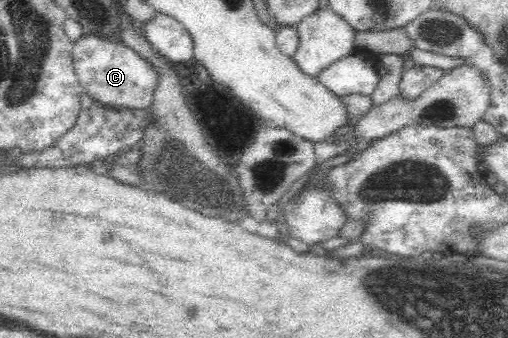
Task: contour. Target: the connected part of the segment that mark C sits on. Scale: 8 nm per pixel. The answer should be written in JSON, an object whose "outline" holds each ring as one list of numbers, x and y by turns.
{"outline":[[83,35,74,41,73,65,83,91,95,102,117,109,145,108,153,105,161,72,155,62,144,54,121,43,101,39,94,35]]}

